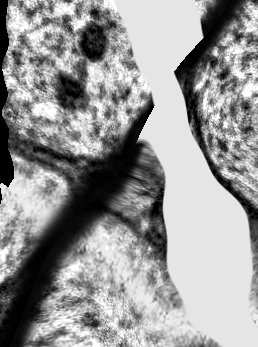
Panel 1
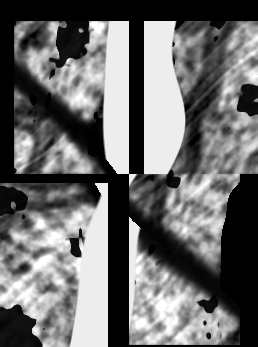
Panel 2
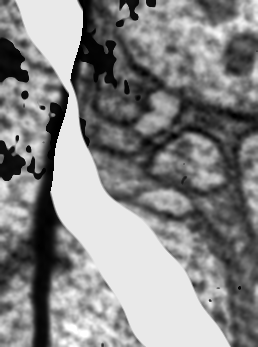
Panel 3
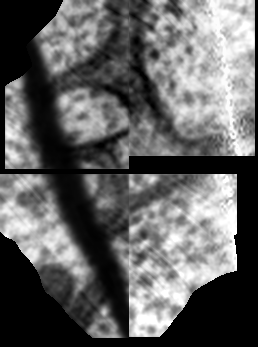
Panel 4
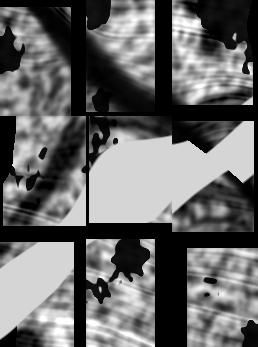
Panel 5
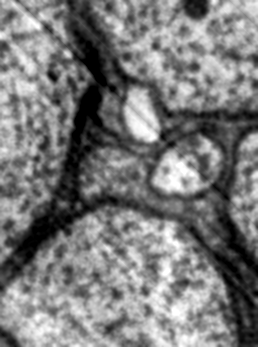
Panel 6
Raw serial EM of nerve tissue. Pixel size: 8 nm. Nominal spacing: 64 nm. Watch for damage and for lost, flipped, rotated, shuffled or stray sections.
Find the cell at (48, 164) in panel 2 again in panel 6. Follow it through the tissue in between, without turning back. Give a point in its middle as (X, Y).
(185, 170)

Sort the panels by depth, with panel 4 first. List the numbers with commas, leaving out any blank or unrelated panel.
4, 2, 6, 1, 5, 3

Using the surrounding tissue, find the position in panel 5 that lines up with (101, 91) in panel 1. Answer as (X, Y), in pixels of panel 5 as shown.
(187, 40)

